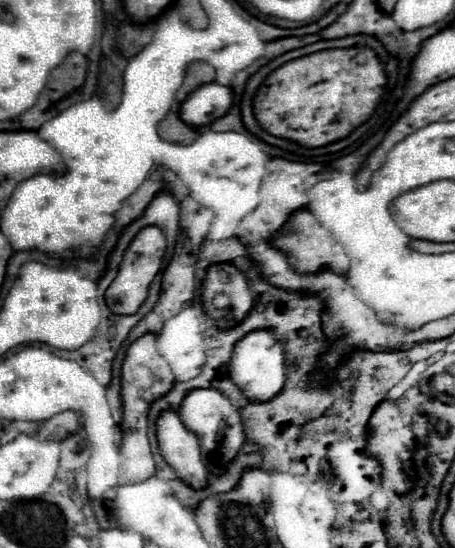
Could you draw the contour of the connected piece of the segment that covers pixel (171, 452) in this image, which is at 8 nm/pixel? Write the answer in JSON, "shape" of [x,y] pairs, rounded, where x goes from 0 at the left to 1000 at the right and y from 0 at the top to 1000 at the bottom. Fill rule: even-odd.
{"shape":[[[363,748],[349,755],[345,803],[354,832],[376,854],[385,854],[389,869],[402,869],[402,876],[411,876],[411,883],[429,883],[429,891],[446,891],[446,883],[455,883],[455,854],[442,843],[437,803],[402,777],[389,752]]]}

